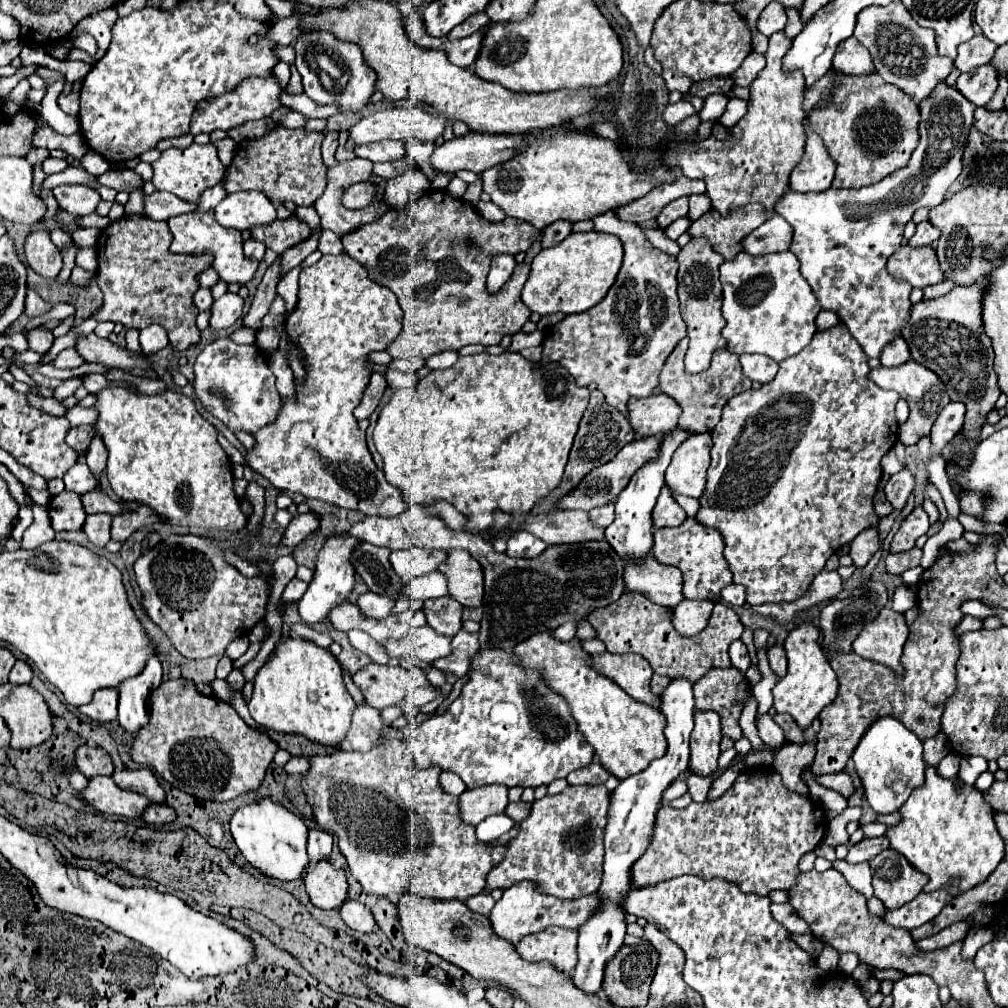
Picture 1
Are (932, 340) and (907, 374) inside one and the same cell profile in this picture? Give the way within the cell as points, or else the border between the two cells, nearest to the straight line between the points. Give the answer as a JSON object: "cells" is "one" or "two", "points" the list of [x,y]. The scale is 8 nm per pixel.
{"cells":"two","points":[[911,359],[917,362],[917,364],[922,364],[925,368],[932,370],[943,381],[949,393],[950,401]]}

